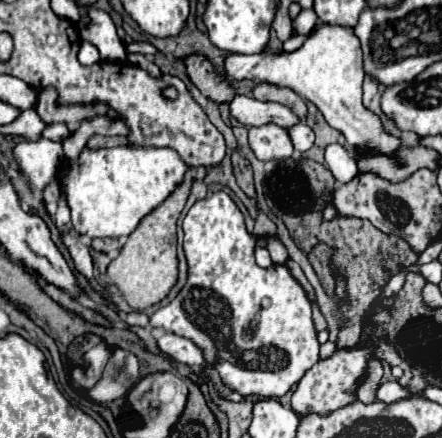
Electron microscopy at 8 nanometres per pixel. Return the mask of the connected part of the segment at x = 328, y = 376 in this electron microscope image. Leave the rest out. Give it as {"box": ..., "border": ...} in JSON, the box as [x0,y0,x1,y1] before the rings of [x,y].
{"box":[291,347,373,415],"border":[[[355,347],[355,349],[339,349],[333,357],[315,363],[297,383],[297,391],[293,393],[293,399],[291,399],[293,411],[297,415],[307,415],[307,413],[327,415],[339,407],[353,403],[355,401],[353,389],[359,377],[363,377],[363,373],[367,371],[369,357],[373,357],[371,347]]]}

